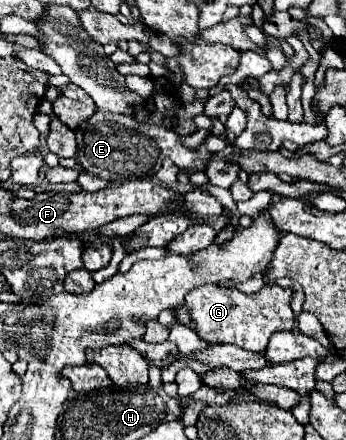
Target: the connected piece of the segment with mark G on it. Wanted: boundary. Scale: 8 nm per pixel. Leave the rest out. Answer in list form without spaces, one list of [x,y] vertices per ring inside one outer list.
[[[216,284],[200,286],[186,296],[186,306],[176,310],[176,316],[182,324],[190,326],[190,320],[196,324],[196,332],[210,344],[236,344],[244,350],[264,352],[268,340],[278,330],[292,330],[294,312],[290,308],[292,292],[280,286],[262,286],[256,294],[242,294],[238,290],[220,288]]]

